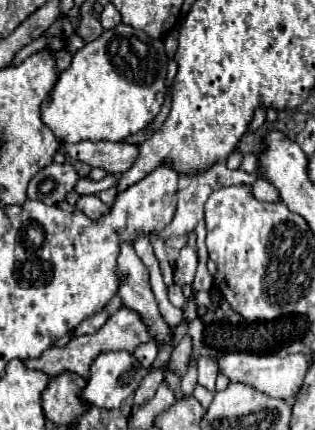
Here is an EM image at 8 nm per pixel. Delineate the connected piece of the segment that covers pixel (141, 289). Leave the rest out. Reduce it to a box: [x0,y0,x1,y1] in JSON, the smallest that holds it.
[118,243,172,341]

